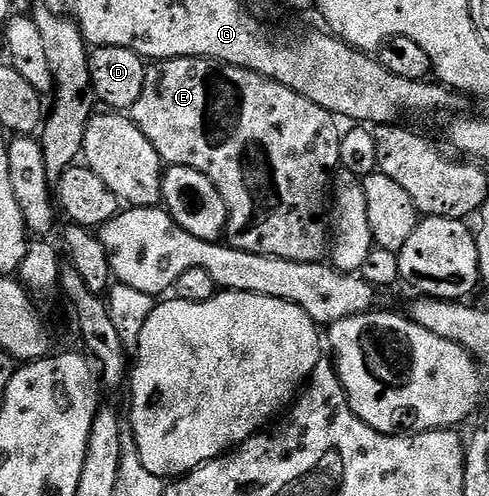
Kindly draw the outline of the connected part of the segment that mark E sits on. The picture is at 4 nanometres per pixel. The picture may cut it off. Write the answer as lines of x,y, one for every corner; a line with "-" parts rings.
179,56
149,63
147,69
146,86
130,109
130,119
150,138
165,165
190,166
218,186
228,211
228,247
290,262
321,263
330,252
330,189
340,168
341,121
278,81
232,64

